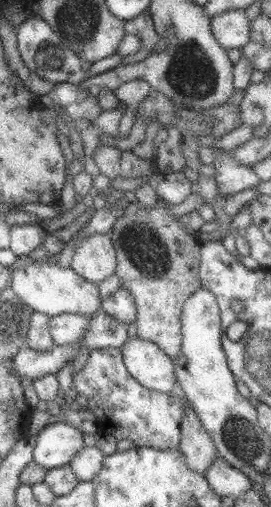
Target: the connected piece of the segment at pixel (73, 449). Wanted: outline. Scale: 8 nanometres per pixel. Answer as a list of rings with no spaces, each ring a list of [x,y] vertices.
[[[65,421],[41,428],[36,435],[34,461],[48,469],[69,465],[73,457],[86,447],[83,435],[81,429]]]

